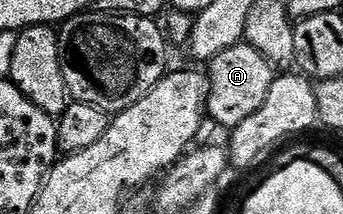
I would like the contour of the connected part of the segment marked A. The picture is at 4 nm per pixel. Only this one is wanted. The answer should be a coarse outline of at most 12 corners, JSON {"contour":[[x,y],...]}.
{"contour":[[254,46],[206,68],[209,121],[231,130],[266,102],[277,69]]}

